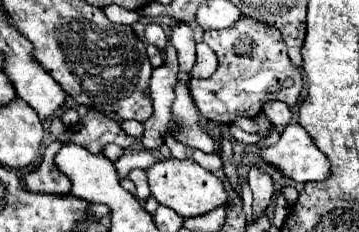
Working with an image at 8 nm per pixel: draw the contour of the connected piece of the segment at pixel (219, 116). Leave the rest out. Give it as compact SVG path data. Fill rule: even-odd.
M241 16L241 20L231 28L207 30L203 36L203 42L217 54L219 68L211 78L205 78L205 80L191 78L189 88L197 108L207 120L213 120L219 124L233 124L237 116L255 118L261 112L263 104L269 100L281 100L287 106L295 106L299 102L299 96L303 90L303 78L299 68L291 64L287 56L287 46L283 44L279 30L259 20ZM289 76L295 80L291 88L269 94L271 86L279 84Z

